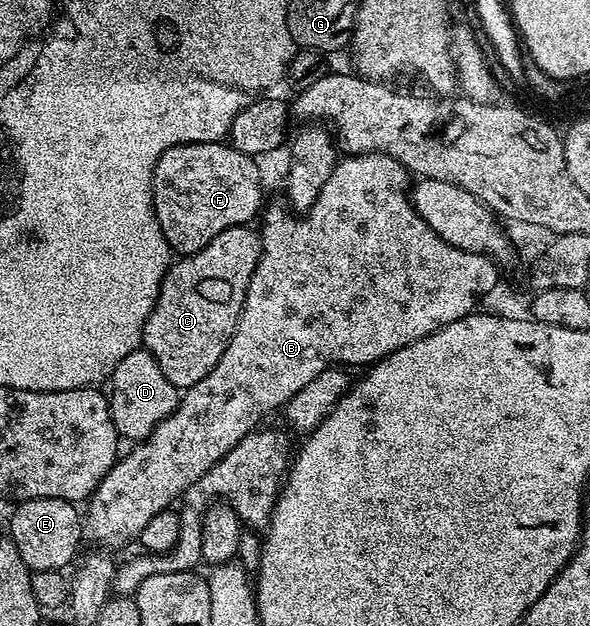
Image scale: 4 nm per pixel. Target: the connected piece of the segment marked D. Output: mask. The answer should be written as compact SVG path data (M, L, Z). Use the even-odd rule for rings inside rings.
M145 348L128 352L124 360L114 365L114 371L108 379L109 386L108 397L112 420L123 439L141 440L145 438L161 418L176 409L180 401L179 387L173 386L168 376L160 372L160 364L156 364L156 360Z

